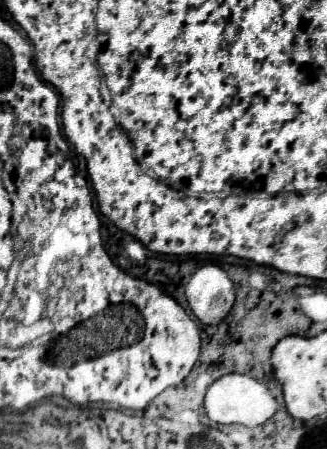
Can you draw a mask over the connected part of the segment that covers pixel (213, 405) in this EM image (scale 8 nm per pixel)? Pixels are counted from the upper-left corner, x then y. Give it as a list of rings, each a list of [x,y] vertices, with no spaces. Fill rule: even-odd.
[[[225,374],[223,378],[215,380],[209,386],[205,396],[205,412],[207,412],[207,418],[211,420],[211,426],[243,424],[243,426],[255,428],[271,420],[277,410],[279,410],[279,404],[271,396],[271,392],[247,374]]]

